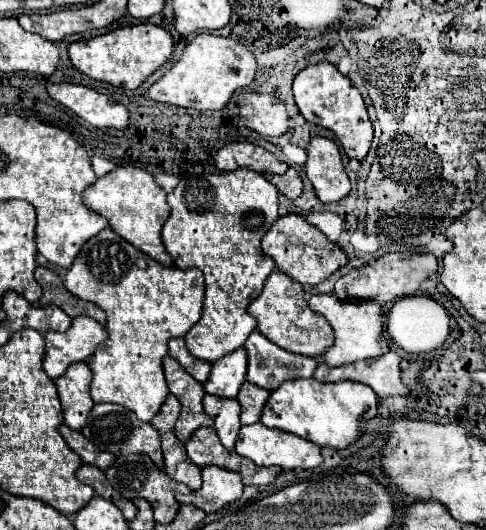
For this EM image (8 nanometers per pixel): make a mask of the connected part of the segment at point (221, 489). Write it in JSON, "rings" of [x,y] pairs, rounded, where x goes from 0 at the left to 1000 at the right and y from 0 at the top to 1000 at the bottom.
{"rings":[[[424,877],[416,881],[416,919],[391,934],[366,934],[366,949],[387,949],[420,960],[424,968],[440,968],[465,949],[486,945],[498,934],[498,923],[502,915],[494,892],[444,877]]]}

